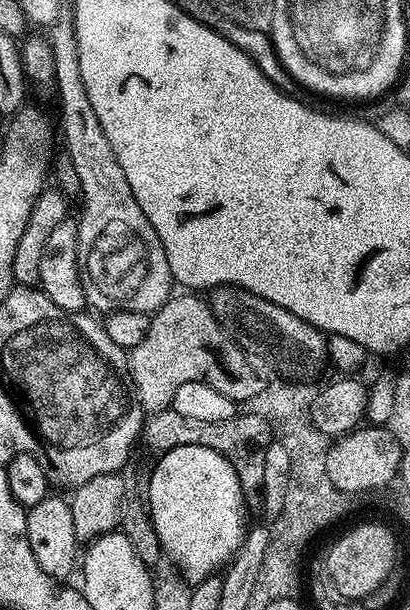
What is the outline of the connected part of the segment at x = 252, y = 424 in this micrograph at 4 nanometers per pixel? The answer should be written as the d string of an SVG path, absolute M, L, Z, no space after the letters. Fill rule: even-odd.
M172 409L161 410L160 413L152 414L143 427L143 433L197 433L196 445L206 446L227 458L232 463L242 490L247 493L251 492L251 489L257 488L258 490L265 482L265 456L262 452L249 452L249 445L259 445L265 442L268 444L272 431L273 428L269 421L248 411L238 412L231 419L206 423L200 422L199 419L179 415Z

